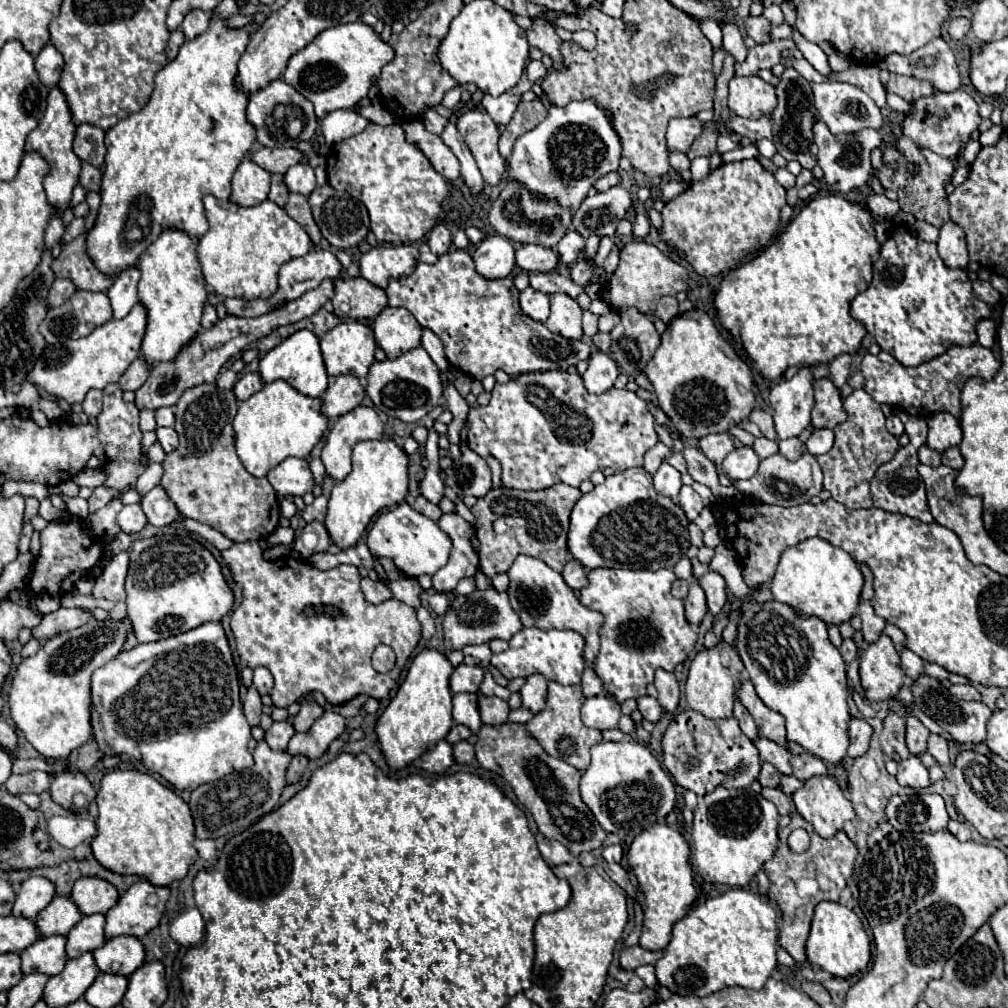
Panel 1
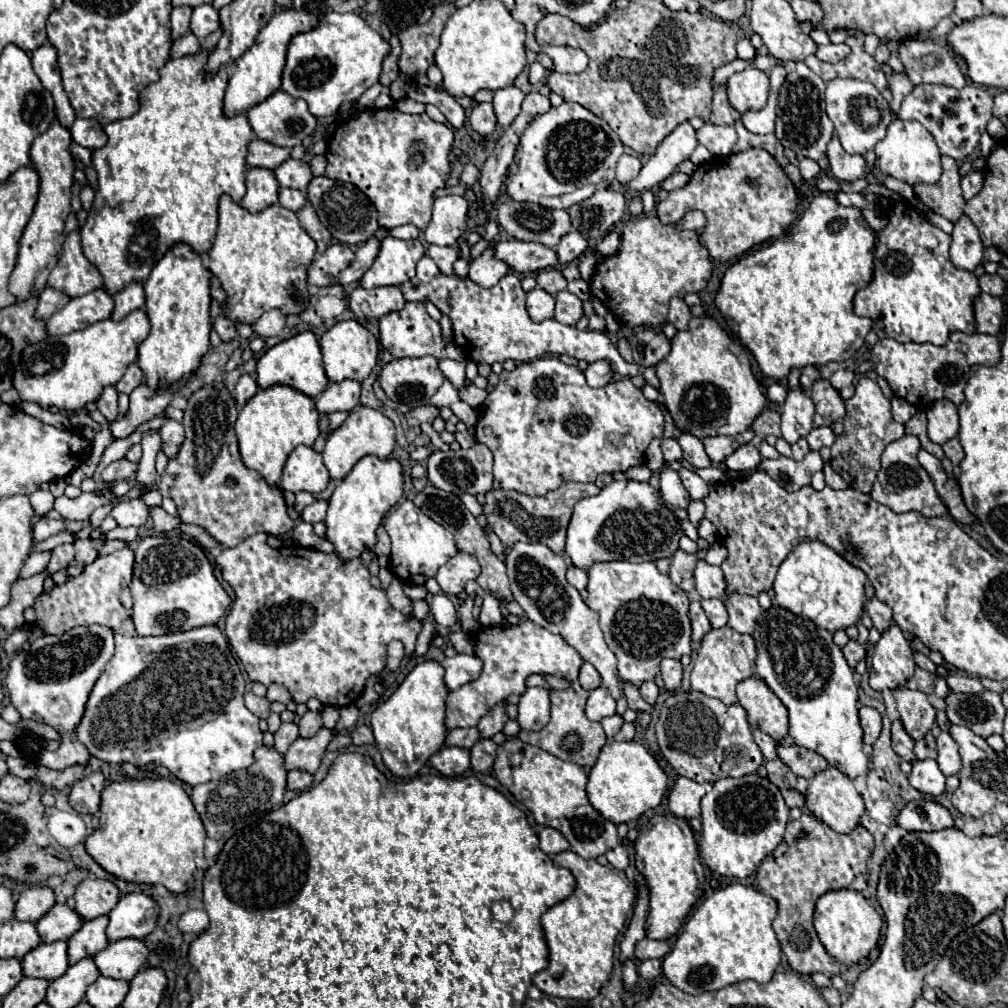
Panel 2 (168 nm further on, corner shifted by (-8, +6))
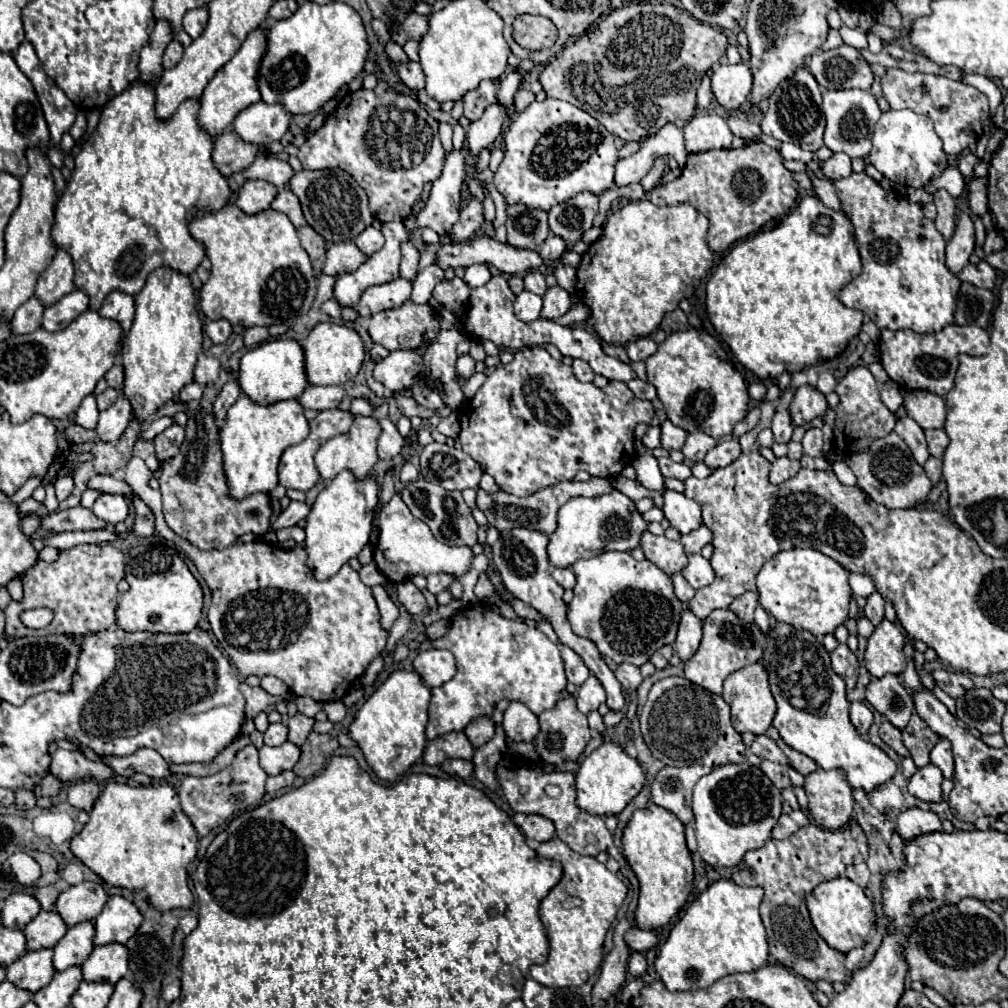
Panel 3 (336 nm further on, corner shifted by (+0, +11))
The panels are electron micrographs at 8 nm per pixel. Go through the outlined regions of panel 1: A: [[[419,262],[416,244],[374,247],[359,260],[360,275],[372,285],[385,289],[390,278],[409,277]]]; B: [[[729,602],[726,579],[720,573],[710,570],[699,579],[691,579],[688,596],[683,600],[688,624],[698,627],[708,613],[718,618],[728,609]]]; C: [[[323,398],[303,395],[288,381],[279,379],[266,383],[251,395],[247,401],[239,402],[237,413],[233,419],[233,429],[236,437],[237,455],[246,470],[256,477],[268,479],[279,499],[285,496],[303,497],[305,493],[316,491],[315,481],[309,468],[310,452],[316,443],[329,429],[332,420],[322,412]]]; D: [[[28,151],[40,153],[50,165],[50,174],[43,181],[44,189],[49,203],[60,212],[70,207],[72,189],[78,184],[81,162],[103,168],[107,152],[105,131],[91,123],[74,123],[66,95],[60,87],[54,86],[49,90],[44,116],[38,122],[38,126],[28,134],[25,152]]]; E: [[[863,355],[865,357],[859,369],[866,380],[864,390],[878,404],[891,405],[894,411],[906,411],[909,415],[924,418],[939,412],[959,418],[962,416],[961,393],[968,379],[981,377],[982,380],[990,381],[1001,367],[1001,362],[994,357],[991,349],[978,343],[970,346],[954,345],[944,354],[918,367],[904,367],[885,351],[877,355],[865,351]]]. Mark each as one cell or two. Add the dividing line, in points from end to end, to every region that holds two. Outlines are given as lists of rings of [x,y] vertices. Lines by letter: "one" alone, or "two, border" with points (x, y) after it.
A: one
B: two, border (699, 579), (699, 585), (703, 589), (708, 612)
C: two, border (307, 459), (287, 456), (266, 475)
D: two, border (79, 124), (72, 141), (72, 149), (81, 161)
E: one

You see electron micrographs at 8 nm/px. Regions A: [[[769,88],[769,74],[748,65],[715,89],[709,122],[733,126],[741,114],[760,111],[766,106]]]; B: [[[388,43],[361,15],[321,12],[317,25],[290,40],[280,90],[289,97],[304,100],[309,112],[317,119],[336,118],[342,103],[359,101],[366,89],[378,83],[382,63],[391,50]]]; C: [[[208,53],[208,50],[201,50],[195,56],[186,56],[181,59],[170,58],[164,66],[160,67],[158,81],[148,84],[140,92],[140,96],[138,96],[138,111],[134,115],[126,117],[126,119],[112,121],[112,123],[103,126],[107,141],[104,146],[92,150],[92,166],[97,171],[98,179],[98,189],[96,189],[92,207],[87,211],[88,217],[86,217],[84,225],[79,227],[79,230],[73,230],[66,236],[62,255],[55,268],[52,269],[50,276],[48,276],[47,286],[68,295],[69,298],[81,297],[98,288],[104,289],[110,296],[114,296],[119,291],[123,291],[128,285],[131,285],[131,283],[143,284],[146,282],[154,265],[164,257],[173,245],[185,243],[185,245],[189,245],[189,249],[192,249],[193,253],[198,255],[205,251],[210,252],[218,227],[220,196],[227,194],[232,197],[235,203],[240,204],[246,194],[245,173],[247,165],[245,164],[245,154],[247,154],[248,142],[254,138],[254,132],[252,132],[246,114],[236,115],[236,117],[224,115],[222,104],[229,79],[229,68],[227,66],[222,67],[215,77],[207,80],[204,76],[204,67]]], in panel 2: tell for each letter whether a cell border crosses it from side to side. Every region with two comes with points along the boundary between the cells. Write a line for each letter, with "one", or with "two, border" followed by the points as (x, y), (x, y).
A: two, border (725, 84), (725, 92), (729, 103), (741, 113)
B: one
C: two, border (79, 230), (81, 252), (99, 273), (102, 282), (101, 287)

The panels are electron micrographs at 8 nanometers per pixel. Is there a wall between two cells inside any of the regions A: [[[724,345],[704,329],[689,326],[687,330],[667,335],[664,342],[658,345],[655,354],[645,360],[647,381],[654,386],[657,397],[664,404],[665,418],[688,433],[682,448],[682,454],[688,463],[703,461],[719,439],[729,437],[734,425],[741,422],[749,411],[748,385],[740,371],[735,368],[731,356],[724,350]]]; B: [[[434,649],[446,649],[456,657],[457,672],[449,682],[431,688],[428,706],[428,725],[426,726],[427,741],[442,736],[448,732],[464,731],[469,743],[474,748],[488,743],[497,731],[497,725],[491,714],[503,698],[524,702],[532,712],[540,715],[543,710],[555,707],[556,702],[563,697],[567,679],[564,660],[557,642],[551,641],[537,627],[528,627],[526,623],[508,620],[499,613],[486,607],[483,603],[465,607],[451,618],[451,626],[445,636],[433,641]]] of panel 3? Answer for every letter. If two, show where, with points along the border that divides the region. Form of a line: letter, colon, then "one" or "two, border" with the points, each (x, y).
A: two, border (688, 433), (703, 431), (718, 439)
B: two, border (490, 716), (486, 714), (478, 715), (463, 730)

